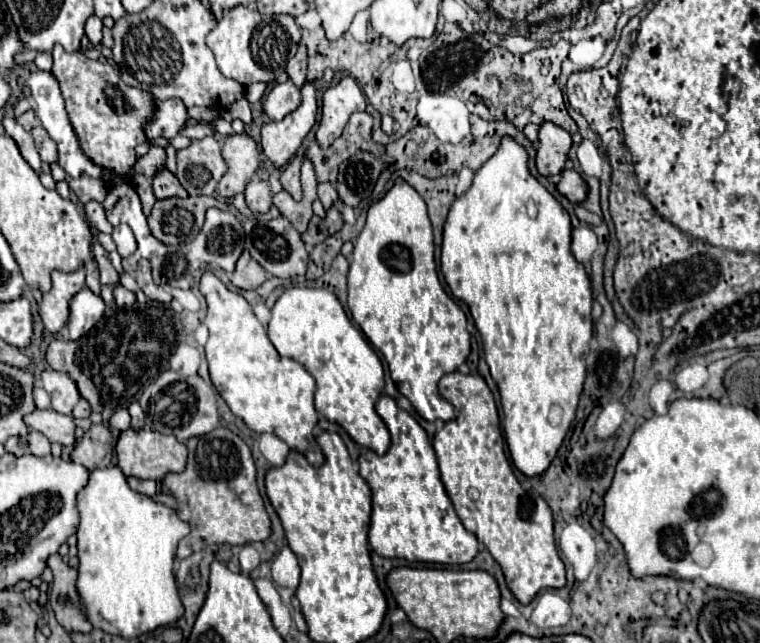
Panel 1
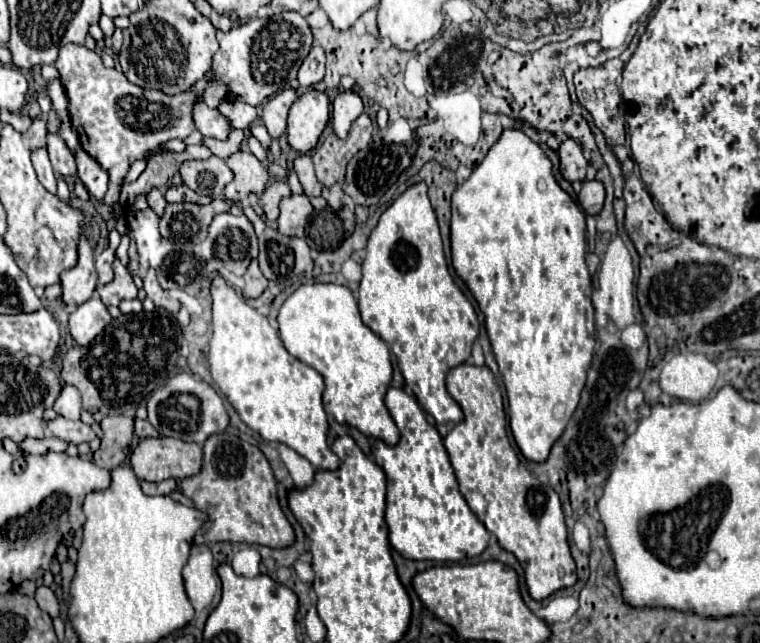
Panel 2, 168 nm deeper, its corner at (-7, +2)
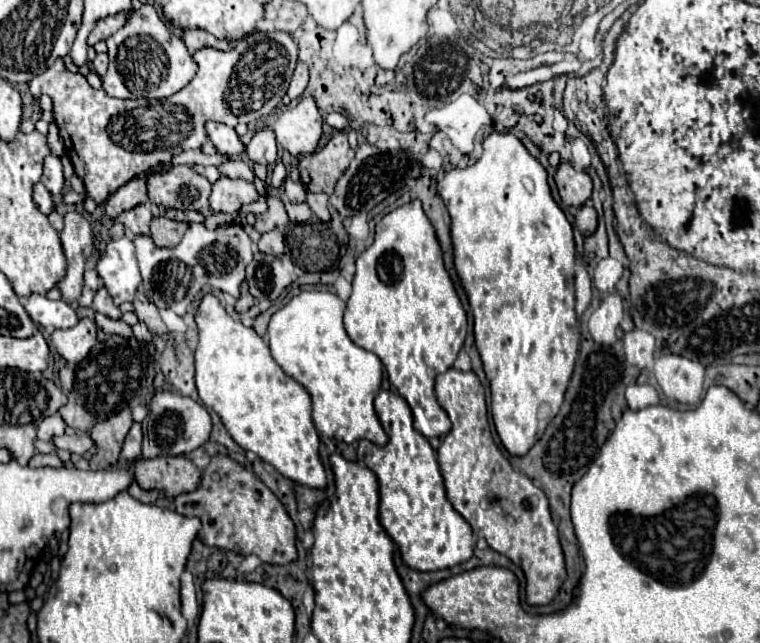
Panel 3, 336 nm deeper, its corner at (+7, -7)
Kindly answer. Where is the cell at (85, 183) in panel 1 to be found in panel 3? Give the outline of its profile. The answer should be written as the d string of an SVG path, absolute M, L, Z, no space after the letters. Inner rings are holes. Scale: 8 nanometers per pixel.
M48 155L44 159L44 173L42 173L42 183L52 195L60 195L64 187L64 175L62 175L62 163L58 157Z

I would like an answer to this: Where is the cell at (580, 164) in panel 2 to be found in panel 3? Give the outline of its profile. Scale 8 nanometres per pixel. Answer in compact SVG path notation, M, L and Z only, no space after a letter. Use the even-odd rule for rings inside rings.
M562 161L556 169L556 175L554 175L554 181L556 181L556 187L558 187L558 193L560 193L560 199L566 203L566 205L572 205L572 207L580 207L584 205L584 201L590 197L592 193L592 179L588 177L588 173L580 173L576 171L570 163Z

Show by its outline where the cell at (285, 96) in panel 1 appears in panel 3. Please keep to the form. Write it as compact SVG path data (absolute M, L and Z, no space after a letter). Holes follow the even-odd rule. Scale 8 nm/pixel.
M270 127L256 131L252 141L246 147L248 157L256 163L262 163L262 165L272 165L276 161L276 149L278 149L276 137Z

